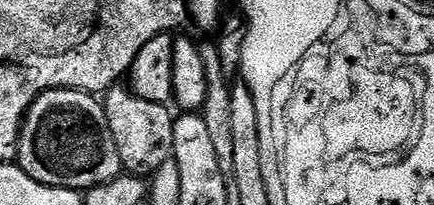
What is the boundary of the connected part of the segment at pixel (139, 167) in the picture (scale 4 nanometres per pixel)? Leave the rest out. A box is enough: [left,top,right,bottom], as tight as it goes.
[105,88,175,176]

